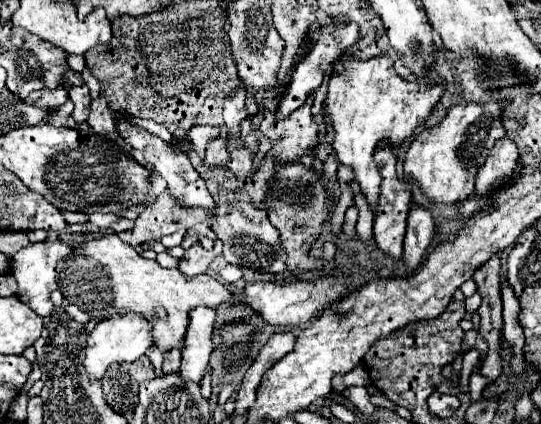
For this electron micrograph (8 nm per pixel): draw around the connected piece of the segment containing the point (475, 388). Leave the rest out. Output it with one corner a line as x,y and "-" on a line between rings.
480,368
471,374
469,387
472,403
480,399
482,390
486,387
487,384
488,378
480,373

